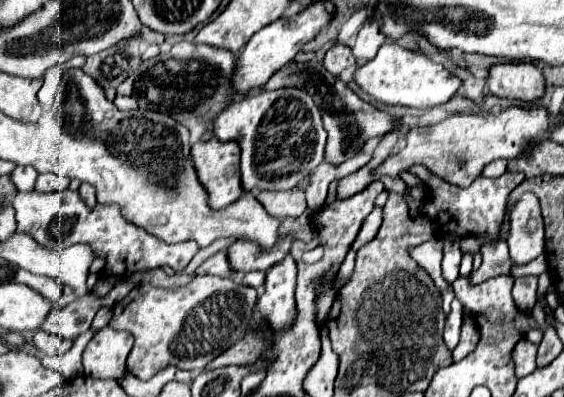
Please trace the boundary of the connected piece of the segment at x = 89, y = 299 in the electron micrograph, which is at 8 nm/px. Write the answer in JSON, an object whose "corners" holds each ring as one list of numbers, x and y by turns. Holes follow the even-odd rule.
{"corners":[[119,282,107,296,97,296,95,292,89,292,87,296,81,296,81,298,75,298,73,302,69,302,61,310,61,318,59,318,59,308,55,306,49,312,49,318,45,320,41,330,49,332,49,334,59,332,59,336,73,340,79,334,89,330,89,326,101,306,113,308,121,298,125,298,125,294,129,294,131,288,133,286,129,282],[57,320,59,320,59,324,57,324]]}

